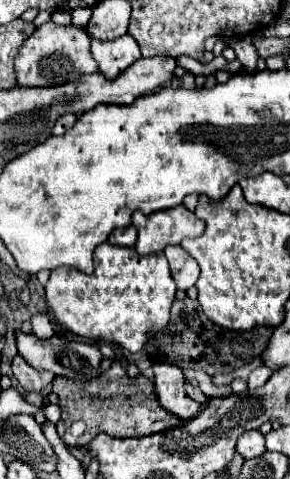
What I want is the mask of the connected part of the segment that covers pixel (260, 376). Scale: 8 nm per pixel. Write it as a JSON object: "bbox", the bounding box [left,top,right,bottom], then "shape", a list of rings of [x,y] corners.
{"bbox":[247,365,273,391],"shape":[[[259,365],[257,369],[253,369],[251,375],[249,375],[249,381],[247,381],[249,389],[255,391],[257,387],[265,385],[265,381],[271,377],[271,373],[273,373],[273,371],[271,371],[271,367],[267,367],[267,365]]]}

